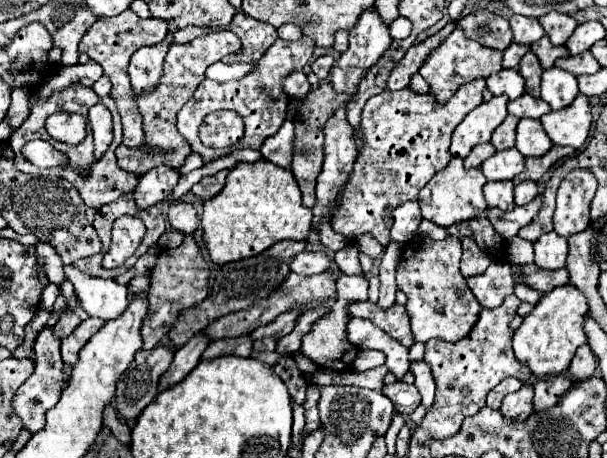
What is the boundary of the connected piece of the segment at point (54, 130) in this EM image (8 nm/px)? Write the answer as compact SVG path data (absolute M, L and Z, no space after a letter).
M58 112L46 120L46 130L60 142L78 144L86 137L86 118L78 114Z

